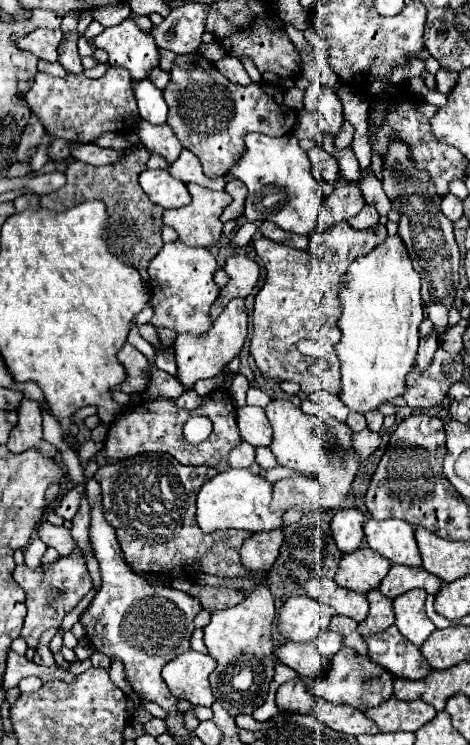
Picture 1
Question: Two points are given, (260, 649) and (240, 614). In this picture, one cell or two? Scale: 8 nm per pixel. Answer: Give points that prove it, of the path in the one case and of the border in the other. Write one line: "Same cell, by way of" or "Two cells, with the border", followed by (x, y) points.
Same cell, by way of (236, 637)

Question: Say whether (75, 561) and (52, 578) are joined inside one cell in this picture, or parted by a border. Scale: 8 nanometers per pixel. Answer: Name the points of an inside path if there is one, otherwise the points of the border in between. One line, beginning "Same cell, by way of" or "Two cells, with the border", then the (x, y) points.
Same cell, by way of (58, 577)

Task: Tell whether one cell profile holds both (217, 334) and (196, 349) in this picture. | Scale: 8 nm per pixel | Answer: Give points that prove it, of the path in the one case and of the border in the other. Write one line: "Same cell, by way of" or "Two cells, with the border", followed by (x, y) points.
Same cell, by way of (206, 342)

